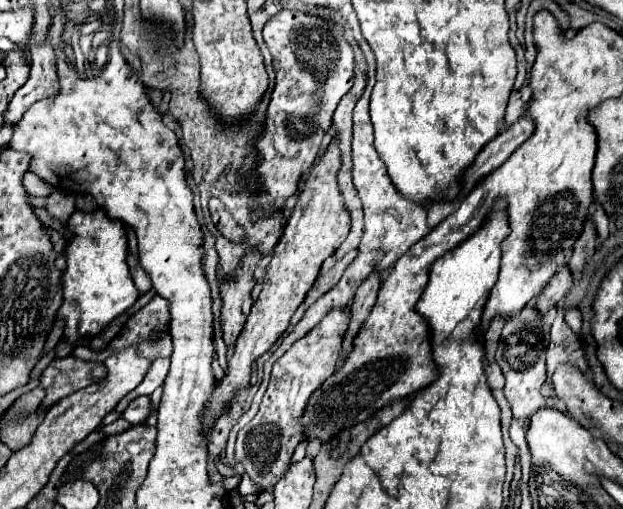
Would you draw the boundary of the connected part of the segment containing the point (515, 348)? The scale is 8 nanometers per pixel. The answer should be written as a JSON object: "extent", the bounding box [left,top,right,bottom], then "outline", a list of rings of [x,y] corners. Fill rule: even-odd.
{"extent":[495,306,549,424],"outline":[[[527,306],[505,322],[505,328],[499,338],[499,348],[495,352],[495,360],[505,374],[505,388],[503,388],[505,398],[513,410],[513,416],[523,420],[525,424],[535,410],[545,406],[541,386],[547,378],[545,376],[547,346],[549,346],[549,334],[543,332],[543,316],[533,306]]]}

